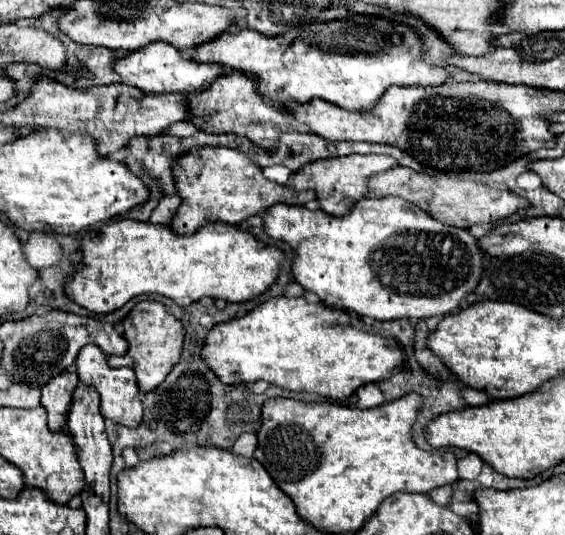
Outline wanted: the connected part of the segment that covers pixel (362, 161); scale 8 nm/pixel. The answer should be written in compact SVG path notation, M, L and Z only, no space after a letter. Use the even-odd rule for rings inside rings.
M346 155L346 157L334 157L334 159L320 159L304 165L294 177L288 181L288 187L296 191L314 189L318 193L318 201L322 203L322 211L330 215L344 215L356 205L356 201L362 201L368 195L368 181L372 175L396 167L396 159L386 155Z

